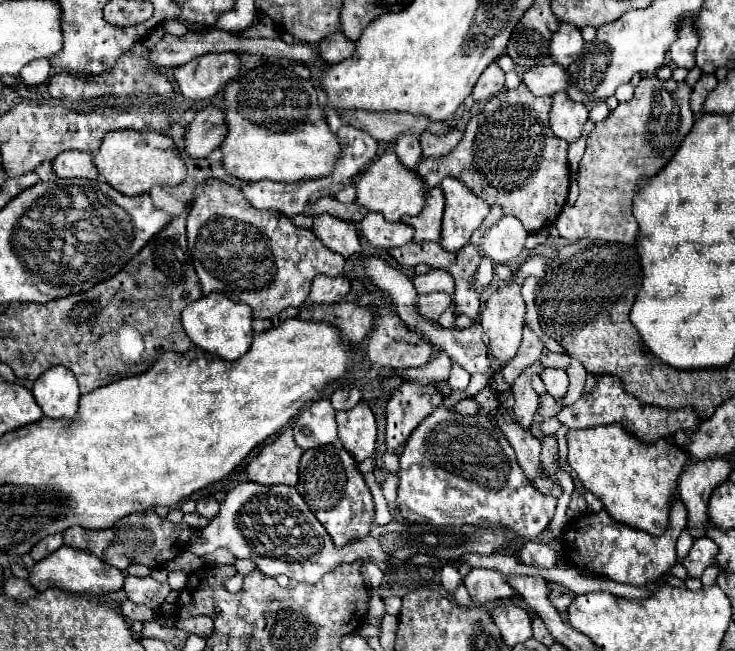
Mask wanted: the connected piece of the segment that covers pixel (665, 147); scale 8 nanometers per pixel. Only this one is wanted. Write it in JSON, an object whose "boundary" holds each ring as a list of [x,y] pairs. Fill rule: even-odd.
{"boundary":[[[647,76],[641,78],[635,90],[635,98],[619,104],[603,122],[595,124],[587,138],[587,150],[577,172],[579,198],[573,206],[561,210],[555,220],[559,234],[571,242],[601,238],[607,242],[633,244],[639,236],[639,224],[631,212],[631,202],[639,192],[639,180],[663,170],[695,124],[689,108],[691,88],[685,82]]]}

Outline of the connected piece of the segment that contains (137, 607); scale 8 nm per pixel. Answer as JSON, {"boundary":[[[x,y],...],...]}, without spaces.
{"boundary":[[[125,600],[121,604],[121,614],[127,618],[127,620],[141,620],[141,622],[147,622],[147,620],[153,620],[155,618],[155,610],[151,610],[149,606],[145,604],[135,604],[131,600]]]}

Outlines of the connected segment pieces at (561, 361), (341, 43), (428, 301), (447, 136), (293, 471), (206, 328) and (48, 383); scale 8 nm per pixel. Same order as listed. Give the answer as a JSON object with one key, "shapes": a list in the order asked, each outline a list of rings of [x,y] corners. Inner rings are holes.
{"shapes":[[[[543,350],[543,354],[541,354],[541,358],[539,358],[541,362],[543,362],[543,366],[545,368],[567,368],[569,366],[569,362],[571,362],[571,358],[567,356],[567,354],[553,354],[553,352],[549,352],[549,350]]],[[[337,32],[323,38],[323,42],[319,42],[319,54],[325,62],[337,64],[345,58],[351,58],[351,54],[355,54],[355,42],[345,38],[343,32]]],[[[435,292],[435,294],[427,294],[427,296],[419,296],[419,310],[423,310],[425,318],[437,320],[447,308],[449,308],[449,294],[447,292]]],[[[449,128],[443,136],[437,136],[433,132],[423,132],[421,134],[421,148],[423,156],[445,156],[449,154],[461,140],[463,132],[457,128]]],[[[287,428],[275,442],[263,446],[263,450],[249,462],[247,476],[259,484],[295,486],[301,454],[299,446],[295,446],[291,428]]],[[[211,292],[209,296],[201,296],[199,300],[191,302],[183,310],[181,320],[183,320],[183,328],[185,328],[185,332],[193,344],[197,344],[199,348],[203,348],[207,352],[221,356],[223,360],[235,360],[249,350],[249,344],[253,338],[251,308],[237,304],[237,302],[231,302],[223,294]]],[[[53,366],[33,384],[33,396],[49,418],[75,418],[79,404],[79,386],[65,366]]]]}

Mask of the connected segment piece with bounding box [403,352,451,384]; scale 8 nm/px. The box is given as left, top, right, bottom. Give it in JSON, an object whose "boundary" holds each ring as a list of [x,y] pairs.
{"boundary":[[[439,352],[437,358],[433,358],[431,362],[427,362],[421,368],[407,368],[403,370],[403,376],[407,380],[415,380],[419,384],[429,384],[429,382],[445,382],[451,374],[451,360],[447,358],[447,354]]]}

